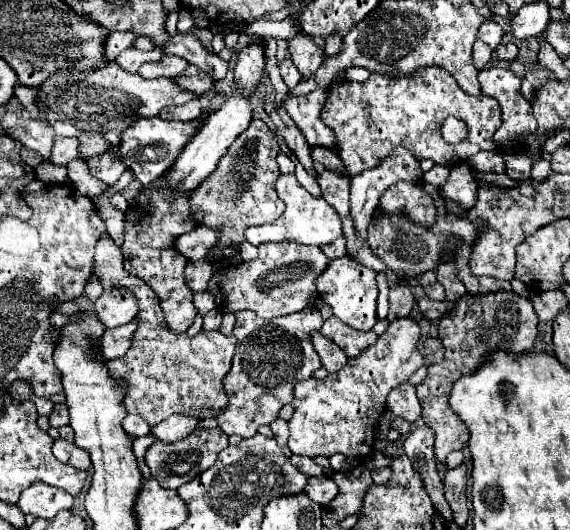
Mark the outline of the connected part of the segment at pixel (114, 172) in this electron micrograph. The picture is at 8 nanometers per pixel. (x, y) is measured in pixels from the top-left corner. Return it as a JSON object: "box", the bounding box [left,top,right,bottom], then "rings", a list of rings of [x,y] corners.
{"box":[90,148,126,186],"rings":[[[110,148],[102,156],[94,156],[94,160],[90,160],[90,174],[106,186],[112,186],[124,170],[126,170],[126,166],[122,164],[122,158],[118,156],[118,160],[112,160]]]}

